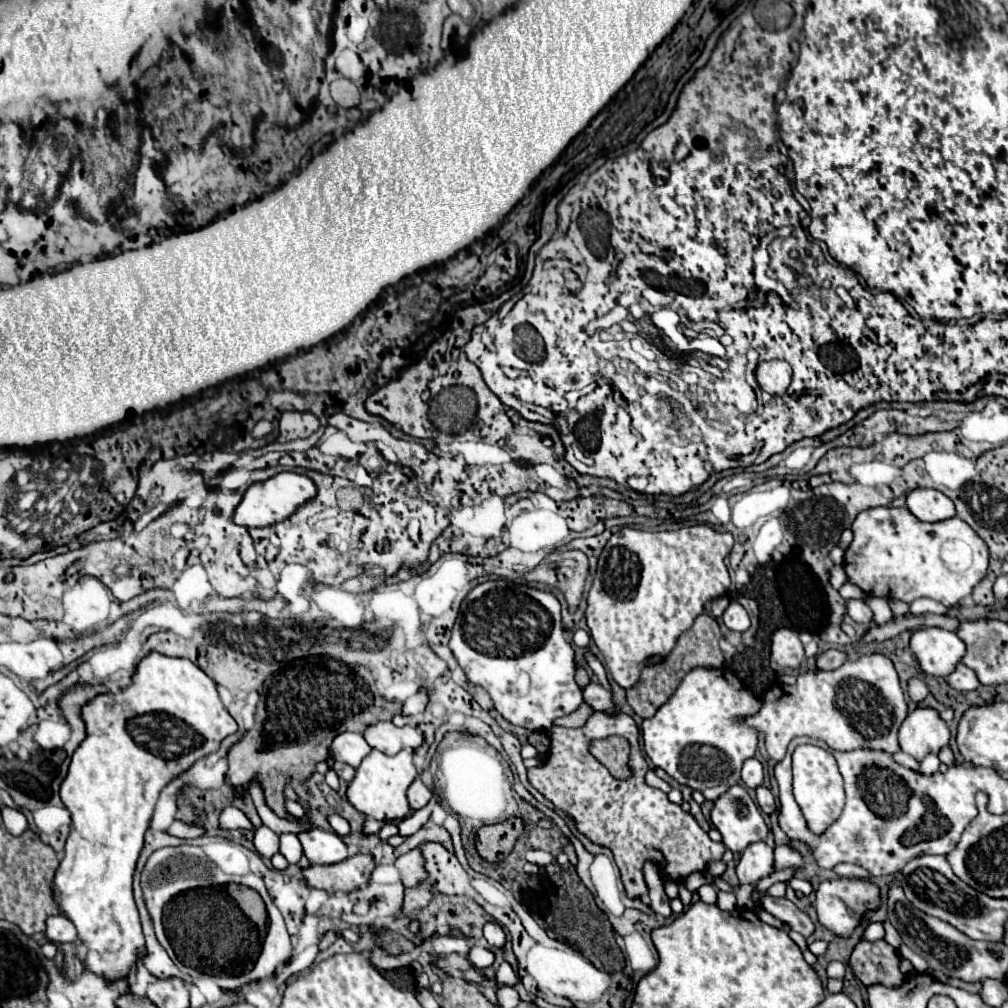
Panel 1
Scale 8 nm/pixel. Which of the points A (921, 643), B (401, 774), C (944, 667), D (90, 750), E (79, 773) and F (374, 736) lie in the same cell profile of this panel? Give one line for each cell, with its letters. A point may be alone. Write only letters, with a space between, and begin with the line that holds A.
A C
B
D E
F

